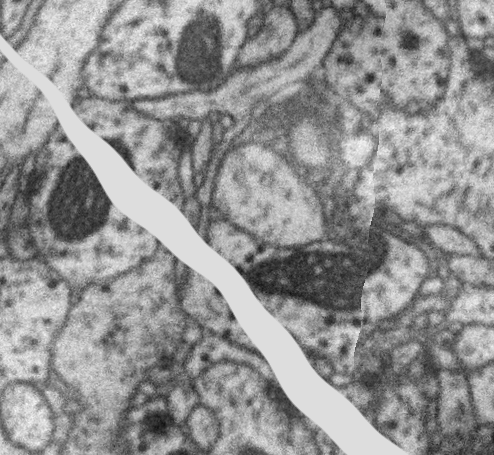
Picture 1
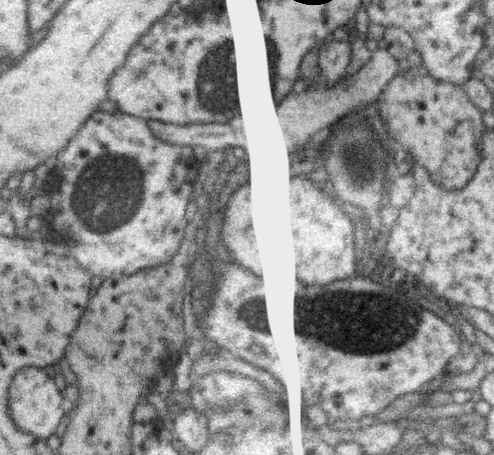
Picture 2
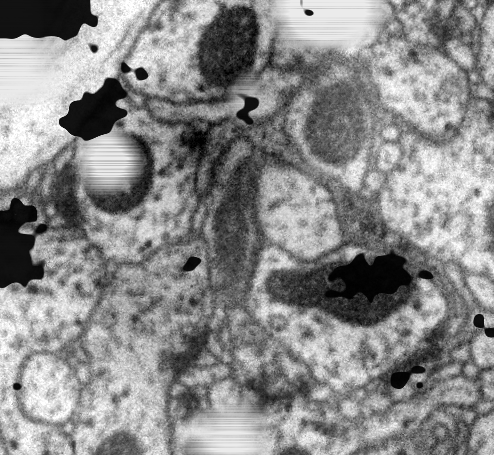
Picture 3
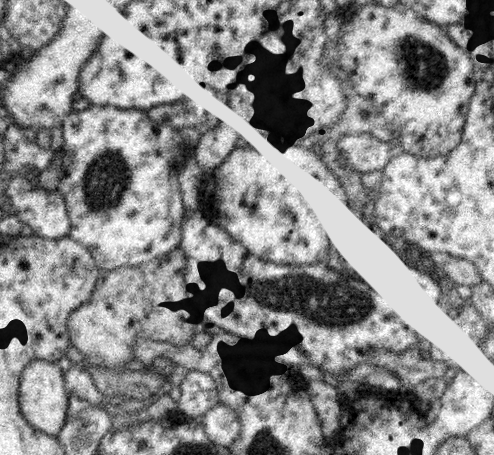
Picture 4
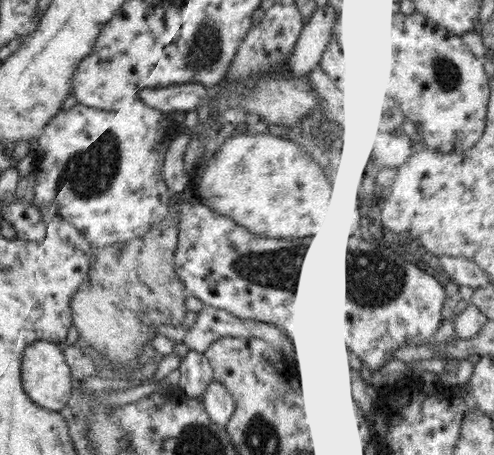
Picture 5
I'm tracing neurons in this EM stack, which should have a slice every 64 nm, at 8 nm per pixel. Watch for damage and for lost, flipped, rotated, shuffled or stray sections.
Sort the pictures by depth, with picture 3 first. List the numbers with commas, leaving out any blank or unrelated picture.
3, 2, 1, 5, 4

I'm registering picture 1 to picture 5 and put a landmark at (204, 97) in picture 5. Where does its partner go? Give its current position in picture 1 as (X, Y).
(201, 104)

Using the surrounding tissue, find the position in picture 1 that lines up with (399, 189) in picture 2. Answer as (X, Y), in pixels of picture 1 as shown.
(360, 148)

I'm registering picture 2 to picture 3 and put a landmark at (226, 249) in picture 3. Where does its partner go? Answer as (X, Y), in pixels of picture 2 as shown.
(205, 276)

